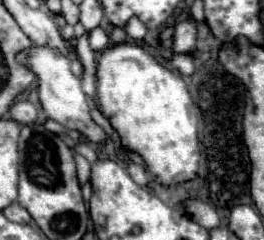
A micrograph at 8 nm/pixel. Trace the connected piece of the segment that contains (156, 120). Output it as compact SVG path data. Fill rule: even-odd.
M119 43L101 51L97 101L99 109L121 135L123 147L137 151L159 183L173 185L197 175L197 117L187 83L177 73L159 65L147 49L135 43Z

